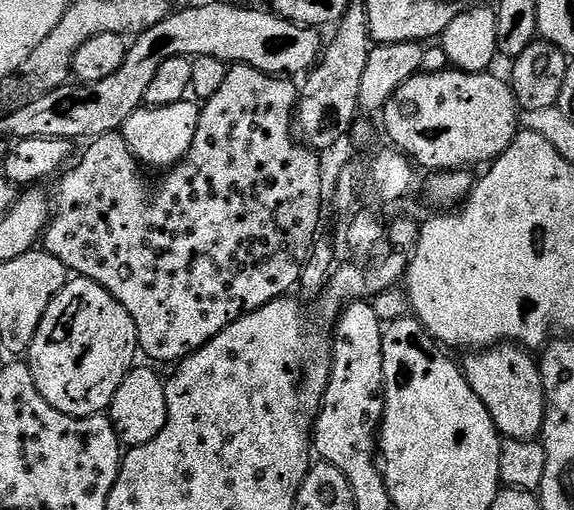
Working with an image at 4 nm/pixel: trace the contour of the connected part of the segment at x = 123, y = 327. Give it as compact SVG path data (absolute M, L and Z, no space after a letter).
M75 276L67 280L66 285L55 295L40 327L36 339L30 345L28 364L36 387L56 411L69 417L97 417L109 410L112 399L124 383L124 379L135 368L134 356L139 356L138 332L132 315L111 295L87 277Z

